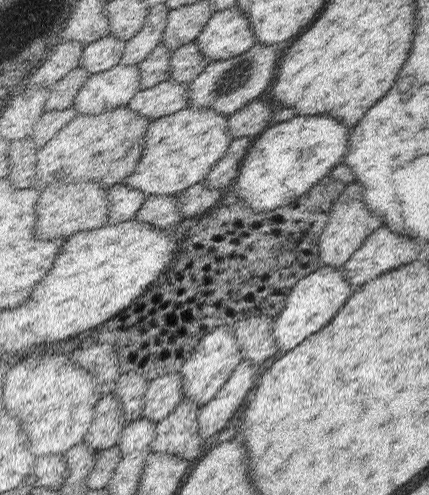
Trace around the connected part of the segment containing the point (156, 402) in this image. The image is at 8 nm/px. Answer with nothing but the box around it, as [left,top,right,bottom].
[144,371,185,422]

